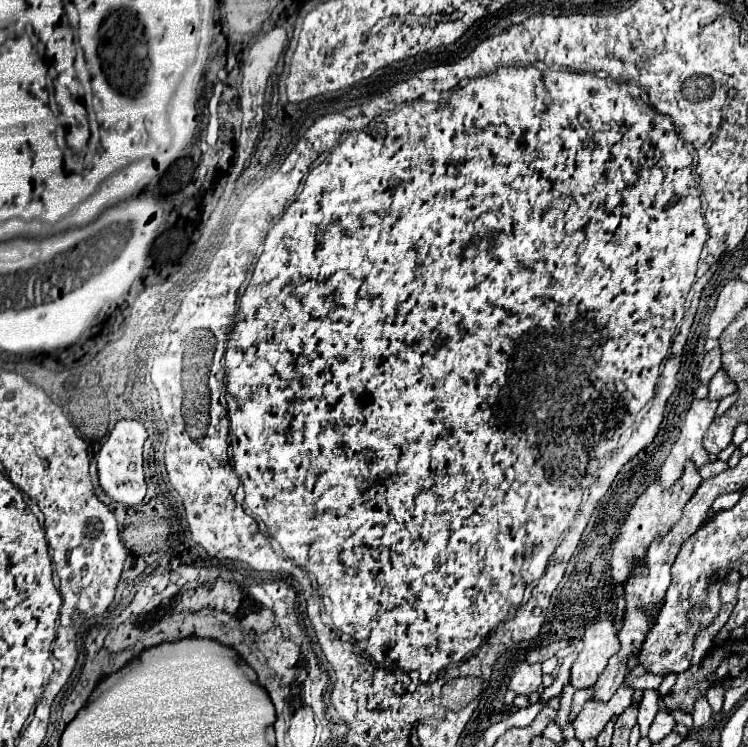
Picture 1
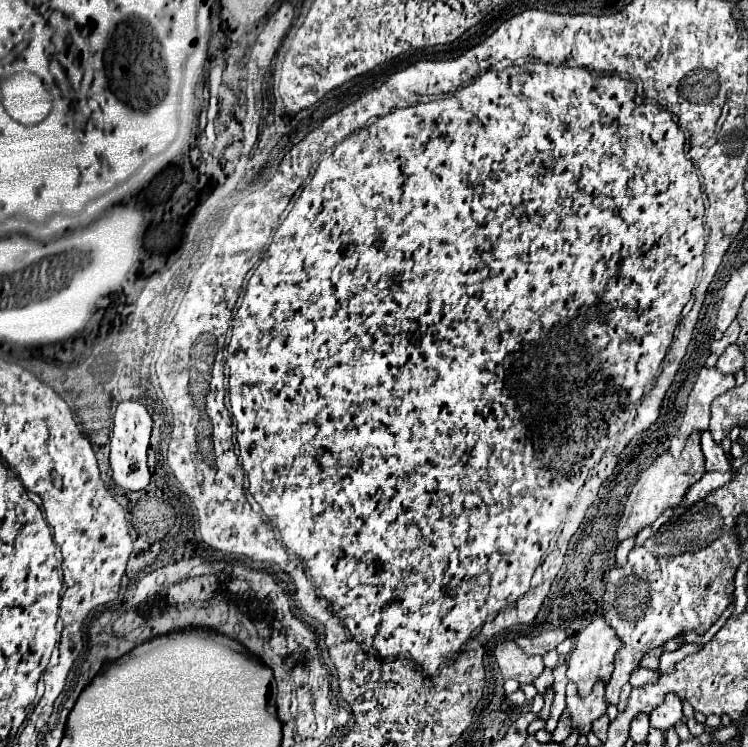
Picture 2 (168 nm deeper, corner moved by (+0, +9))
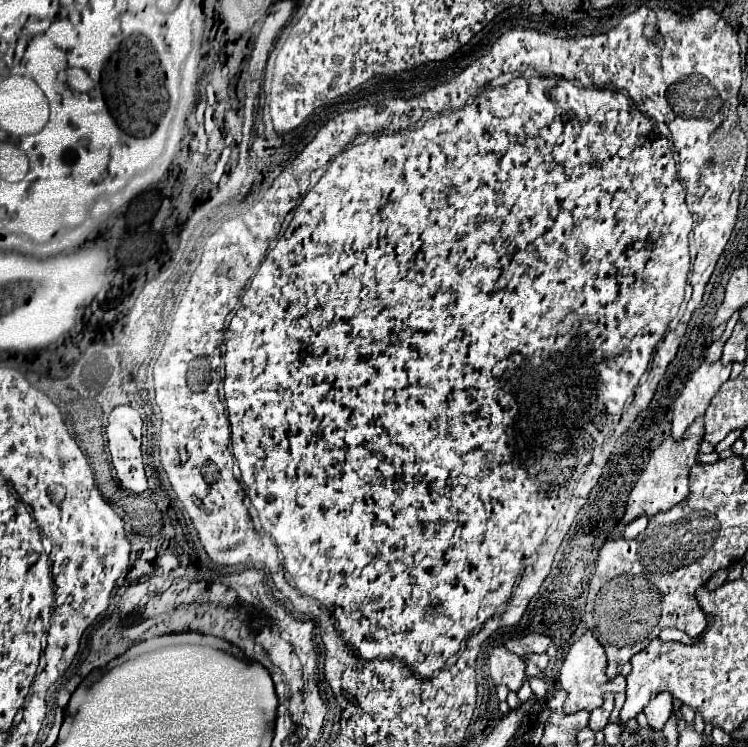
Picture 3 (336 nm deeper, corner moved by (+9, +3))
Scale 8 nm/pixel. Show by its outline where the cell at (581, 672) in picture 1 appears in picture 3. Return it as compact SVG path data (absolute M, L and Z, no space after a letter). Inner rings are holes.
M588 630L580 640L576 640L570 646L570 650L564 658L562 670L560 670L560 684L568 692L568 698L564 702L564 712L568 712L568 714L578 712L578 710L592 712L594 708L598 708L602 704L602 694L604 692L608 692L608 690L615 694L625 692L626 677L619 675L613 680L606 678L606 652L604 652L604 646Z

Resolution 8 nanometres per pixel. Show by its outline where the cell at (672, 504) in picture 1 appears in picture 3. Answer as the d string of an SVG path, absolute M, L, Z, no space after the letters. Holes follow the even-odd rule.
M696 418L692 422L692 426L688 426L688 430L684 432L684 438L680 442L676 442L672 436L668 436L652 452L646 470L640 474L638 482L634 484L634 488L628 494L628 502L626 502L626 512L624 512L622 524L630 524L638 516L652 518L658 512L670 510L672 506L676 506L678 502L682 502L688 496L690 468L696 464L696 454L698 454L700 442L702 442L702 434L704 434L704 420L702 418Z

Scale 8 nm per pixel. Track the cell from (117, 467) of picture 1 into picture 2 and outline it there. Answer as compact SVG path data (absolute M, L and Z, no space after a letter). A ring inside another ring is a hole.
M121 402L113 416L113 438L111 438L111 468L113 480L125 490L143 490L149 484L147 448L151 438L151 414L139 402Z

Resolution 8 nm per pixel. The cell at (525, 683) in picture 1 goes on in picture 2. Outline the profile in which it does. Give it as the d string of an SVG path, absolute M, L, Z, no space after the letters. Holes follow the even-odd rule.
M501 642L495 648L495 658L505 680L513 678L519 684L531 684L543 672L541 656L527 656L515 642Z

